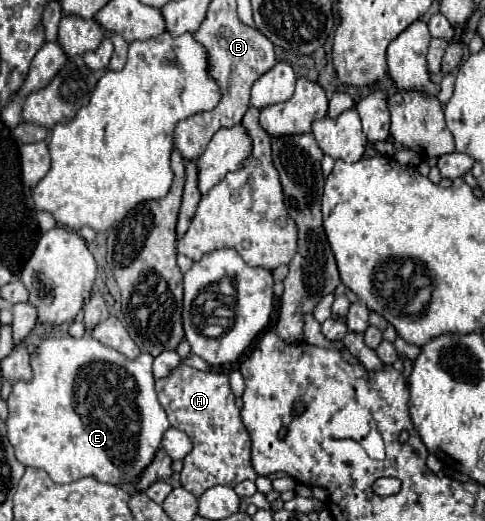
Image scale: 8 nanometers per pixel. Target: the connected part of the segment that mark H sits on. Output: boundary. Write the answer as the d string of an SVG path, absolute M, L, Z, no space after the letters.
M181 364L171 376L157 380L155 390L171 426L183 430L193 440L193 450L183 458L181 470L181 484L191 494L199 498L211 486L225 484L235 488L243 480L257 478L251 466L251 440L241 422L239 408L235 406L227 374L201 372Z

